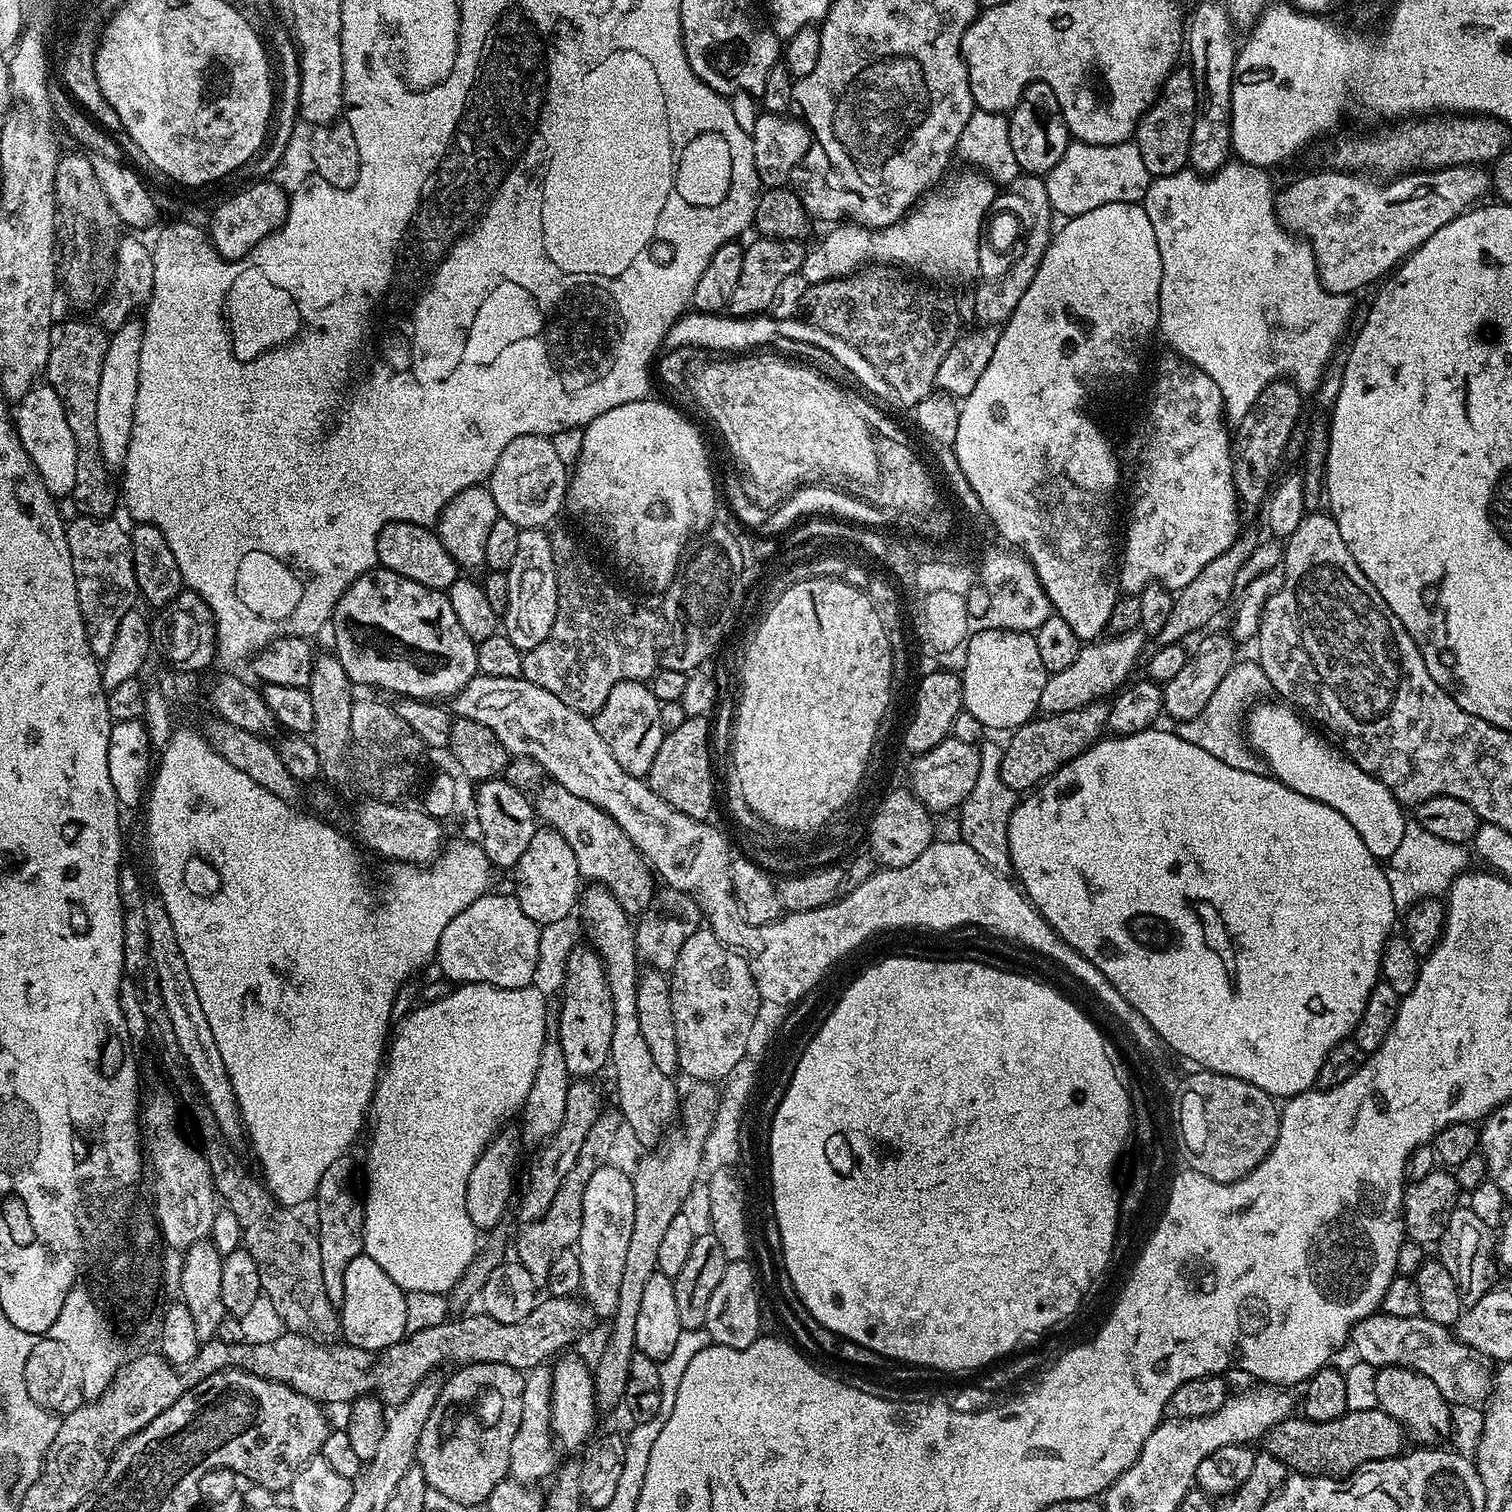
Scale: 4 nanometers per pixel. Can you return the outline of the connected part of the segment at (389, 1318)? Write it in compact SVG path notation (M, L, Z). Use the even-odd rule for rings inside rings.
M362 1254L358 1258L354 1258L354 1262L350 1262L350 1266L346 1266L346 1286L342 1302L338 1305L338 1317L338 1332L343 1343L361 1347L362 1350L381 1351L383 1348L394 1346L406 1336L405 1292L397 1286L394 1278L390 1278L390 1274L386 1274L386 1270L382 1270L382 1266L378 1266L378 1262L374 1262L374 1258Z

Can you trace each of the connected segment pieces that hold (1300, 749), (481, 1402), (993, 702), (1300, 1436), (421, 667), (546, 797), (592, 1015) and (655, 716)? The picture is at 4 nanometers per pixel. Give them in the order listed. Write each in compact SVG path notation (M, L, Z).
M1266 702L1257 703L1252 709L1257 708L1253 712L1251 709L1247 713L1246 732L1248 736L1252 735L1250 747L1263 761L1266 768L1268 766L1267 771L1286 786L1290 786L1290 790L1298 790L1298 794L1306 794L1306 798L1314 798L1318 802L1338 810L1338 814L1342 814L1342 818L1346 818L1350 822L1350 826L1354 826L1354 830L1358 830L1358 834L1362 838L1362 842L1366 842L1370 854L1374 854L1378 858L1392 856L1394 850L1398 850L1398 842L1402 842L1406 817L1404 817L1405 809L1396 801L1391 790L1370 774L1366 774L1346 754L1340 752L1332 754L1331 748L1320 741L1319 734L1315 732L1317 729L1315 727L1307 728L1299 720L1301 717L1287 703L1262 703Z
M465 1364L457 1367L451 1377L445 1379L438 1402L426 1419L422 1436L418 1439L416 1460L426 1478L429 1489L456 1504L483 1505L488 1495L509 1475L510 1442L518 1434L518 1422L522 1422L522 1390L525 1373L505 1364Z
M991 628L982 630L970 638L970 646L966 654L966 662L962 669L964 681L964 708L978 722L982 722L985 730L992 728L1008 728L1015 730L1037 715L1042 698L1042 690L1046 687L1050 673L1042 664L1038 654L1038 642L1030 632L1011 632L1009 628Z
M1380 1407L1357 1412L1345 1412L1343 1416L1334 1418L1330 1422L1315 1424L1313 1420L1303 1418L1289 1418L1280 1424L1275 1424L1266 1437L1266 1451L1274 1458L1278 1458L1293 1473L1301 1476L1334 1476L1343 1478L1360 1468L1366 1462L1389 1460L1401 1455L1405 1451L1406 1429L1403 1424L1390 1418Z
M377 566L359 576L338 598L332 612L330 632L336 639L334 655L342 662L342 670L353 685L369 684L372 688L385 688L388 692L409 700L439 701L440 696L456 696L478 674L476 645L462 630L458 614L444 592L422 586L389 568Z
M548 782L534 796L534 807L537 817L547 827L570 842L570 850L574 850L574 858L578 858L578 870L585 881L605 884L629 914L643 913L651 905L658 888L654 873L644 855L636 849L634 842L630 842L622 826L618 826L612 816L597 804L570 794L570 790L555 782Z
M580 942L569 954L568 966L563 969L564 1001L560 1004L560 1033L558 1039L562 1046L562 1054L566 1058L566 1070L572 1078L592 1078L595 1072L609 1067L611 1054L611 1038L614 1029L614 1003L610 986L607 985L606 970L596 949L587 943Z
M643 680L618 682L610 690L602 710L594 714L594 723L602 742L610 746L610 754L618 761L618 766L631 776L647 777L650 766L654 766L654 754L664 741L664 727L660 717L661 702L652 693L651 687Z

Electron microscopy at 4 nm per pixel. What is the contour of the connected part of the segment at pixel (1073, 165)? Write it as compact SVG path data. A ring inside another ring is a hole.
M1074 140L1069 143L1058 165L1048 172L1044 181L1053 211L1057 215L1064 215L1064 218L1071 218L1114 202L1141 203L1152 177L1146 170L1142 154L1135 143L1103 145Z

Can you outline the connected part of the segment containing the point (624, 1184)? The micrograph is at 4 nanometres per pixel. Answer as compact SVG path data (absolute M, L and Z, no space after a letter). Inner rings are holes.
M603 1164L591 1175L583 1192L582 1230L576 1243L579 1262L584 1262L584 1270L588 1270L588 1262L604 1262L606 1266L590 1266L590 1270L612 1270L614 1276L622 1272L626 1262L627 1247L630 1246L630 1233L634 1224L634 1188L631 1175L611 1164Z

